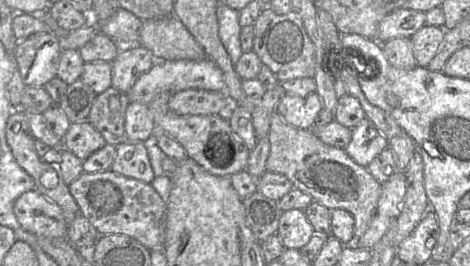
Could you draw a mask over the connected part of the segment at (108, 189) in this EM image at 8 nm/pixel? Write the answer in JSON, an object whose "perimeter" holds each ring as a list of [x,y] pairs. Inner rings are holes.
{"perimeter":[[[106,170],[82,172],[70,185],[69,191],[75,199],[80,214],[95,228],[100,236],[122,234],[134,238],[148,250],[161,247],[165,240],[166,204],[153,186]]]}

